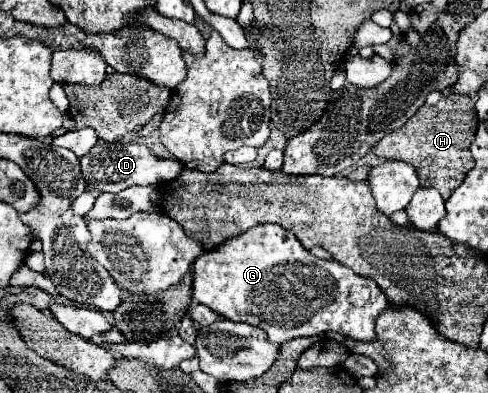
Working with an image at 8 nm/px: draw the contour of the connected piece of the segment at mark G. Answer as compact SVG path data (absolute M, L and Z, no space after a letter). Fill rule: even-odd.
M277 224L255 226L225 240L213 250L203 252L193 264L193 298L227 320L259 326L273 344L321 332L339 332L361 342L371 342L375 340L375 318L389 306L375 280L351 272L351 268L339 264L337 260L315 258L301 246L293 232Z

